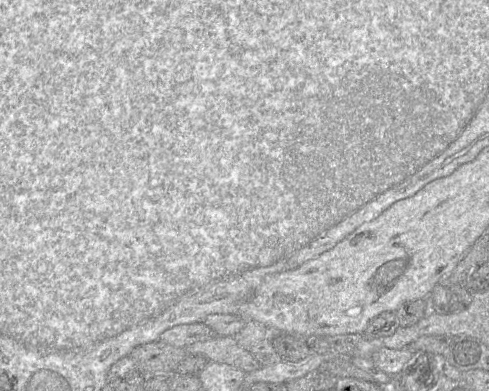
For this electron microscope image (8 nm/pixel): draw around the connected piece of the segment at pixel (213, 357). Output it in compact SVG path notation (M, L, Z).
M214 336L192 343L184 349L187 354L203 356L209 361L226 363L245 373L261 367L250 351L240 347L233 336Z

